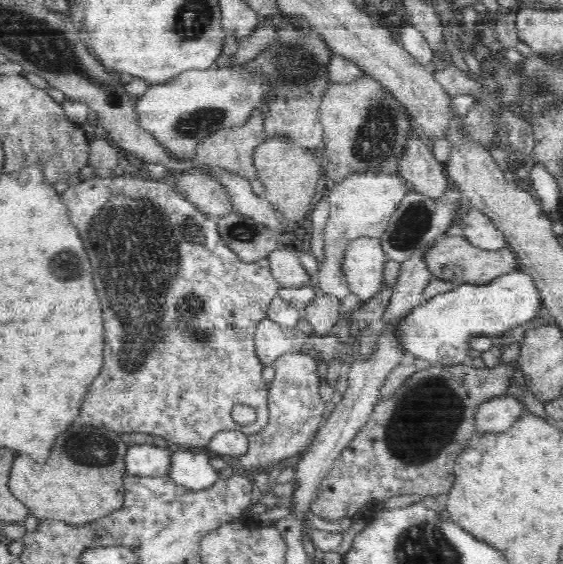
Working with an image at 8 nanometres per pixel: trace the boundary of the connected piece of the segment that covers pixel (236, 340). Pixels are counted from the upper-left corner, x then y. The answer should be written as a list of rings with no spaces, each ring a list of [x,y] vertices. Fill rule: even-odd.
[[[128,169],[122,177],[91,177],[81,180],[77,185],[69,186],[60,197],[68,208],[73,226],[79,230],[83,244],[85,236],[91,240],[91,252],[101,256],[89,256],[93,266],[93,280],[97,286],[97,294],[101,298],[103,306],[103,320],[105,320],[105,364],[99,376],[93,380],[93,386],[89,388],[83,406],[81,406],[81,420],[85,424],[93,424],[94,427],[105,427],[115,430],[116,433],[131,434],[141,432],[143,434],[155,434],[165,438],[176,449],[189,447],[205,447],[209,445],[213,436],[225,430],[235,430],[247,436],[260,432],[270,420],[267,406],[268,392],[262,372],[264,364],[261,363],[254,347],[254,334],[257,325],[266,318],[271,301],[277,297],[281,285],[273,277],[269,267],[261,267],[257,263],[246,263],[239,259],[235,251],[231,251],[218,232],[218,224],[215,218],[201,212],[196,204],[189,202],[177,188],[173,188],[160,179],[143,179],[143,172],[138,173]],[[235,404],[246,404],[255,409],[257,419],[248,426],[241,426],[233,421],[231,410]]]

